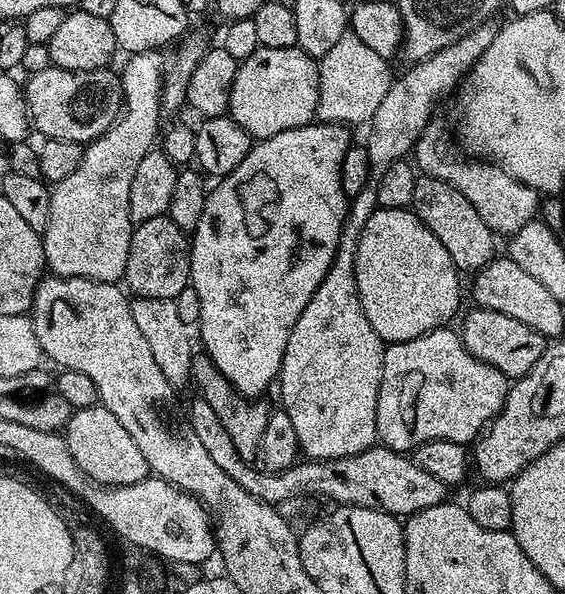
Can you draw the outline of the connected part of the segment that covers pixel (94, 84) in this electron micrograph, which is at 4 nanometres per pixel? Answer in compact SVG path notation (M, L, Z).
M47 67L42 73L28 75L23 84L28 122L44 139L61 139L87 145L116 122L124 101L120 76L112 69L71 71Z

